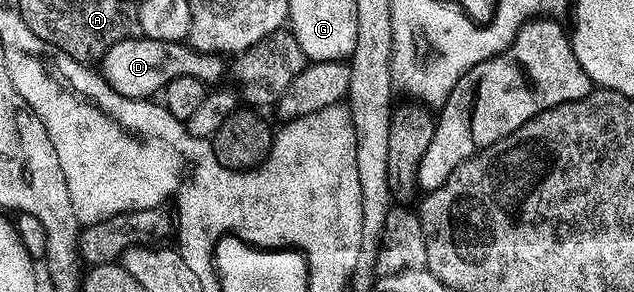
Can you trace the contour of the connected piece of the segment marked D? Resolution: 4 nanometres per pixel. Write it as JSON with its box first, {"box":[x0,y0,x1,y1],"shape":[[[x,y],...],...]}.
{"box":[99,35,221,100],"shape":[[[143,35],[127,40],[119,40],[106,49],[99,60],[99,71],[118,94],[132,100],[148,100],[156,97],[171,78],[199,78],[206,86],[213,86],[221,76],[220,55],[199,52],[185,42],[159,42]]]}

